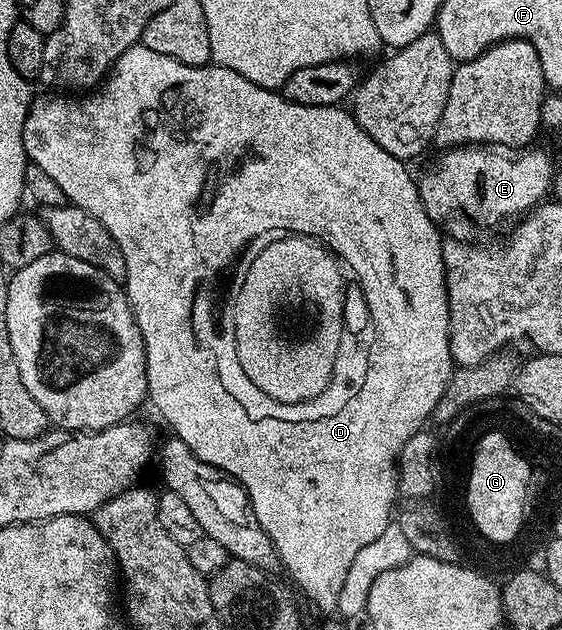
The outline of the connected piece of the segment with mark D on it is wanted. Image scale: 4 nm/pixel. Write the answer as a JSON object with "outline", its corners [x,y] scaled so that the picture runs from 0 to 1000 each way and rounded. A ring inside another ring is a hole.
{"outline":[[[251,67],[238,70],[230,79],[222,79],[222,86],[215,86],[215,92],[208,92],[208,98],[199,105],[189,125],[181,129],[180,137],[171,138],[160,149],[142,151],[148,152],[142,159],[132,159],[126,154],[132,151],[126,149],[91,151],[98,152],[77,152],[71,159],[68,154],[55,160],[55,173],[44,187],[44,200],[41,202],[41,224],[44,225],[48,251],[53,259],[73,263],[73,270],[80,270],[80,276],[87,276],[87,283],[94,283],[94,289],[101,289],[101,295],[109,295],[109,302],[119,310],[121,319],[132,329],[151,333],[160,343],[173,346],[173,352],[180,352],[180,359],[187,359],[187,365],[194,365],[201,384],[208,384],[208,390],[222,410],[226,476],[233,481],[240,510],[251,524],[251,537],[258,543],[265,641],[270,641],[290,659],[292,670],[311,684],[306,686],[310,697],[329,702],[329,708],[336,708],[336,714],[343,714],[343,721],[351,721],[351,727],[358,727],[358,733],[372,733],[372,740],[386,740],[395,754],[420,762],[438,778],[443,797],[450,803],[450,816],[457,816],[457,829],[464,829],[472,848],[479,848],[489,868],[489,878],[496,883],[500,902],[505,902],[532,925],[534,937],[571,970],[589,971],[594,968],[596,971],[605,963],[607,930],[614,930],[614,911],[621,911],[621,898],[628,892],[628,886],[635,886],[635,873],[642,873],[642,867],[657,867],[657,860],[664,860],[664,854],[678,854],[678,848],[685,848],[685,841],[699,829],[699,814],[705,811],[703,794],[706,795],[710,787],[710,722],[714,714],[721,708],[721,702],[728,702],[728,695],[735,695],[735,689],[747,686],[758,675],[753,671],[772,662],[778,638],[785,638],[785,632],[813,584],[799,556],[799,537],[802,535],[799,511],[802,506],[799,505],[799,467],[795,465],[792,416],[788,414],[790,376],[781,375],[783,363],[767,351],[749,321],[740,281],[735,273],[731,279],[730,270],[724,268],[726,262],[719,256],[692,244],[692,238],[678,238],[678,232],[671,232],[671,225],[664,225],[664,219],[657,219],[657,213],[649,213],[646,202],[632,192],[630,183],[619,173],[616,178],[616,170],[594,165],[585,168],[523,165],[509,159],[495,144],[466,140],[436,124],[429,124],[429,117],[422,117],[422,111],[397,108],[381,98],[358,105],[329,105],[329,98],[315,98],[315,92],[279,86],[279,79],[265,79]]]}

